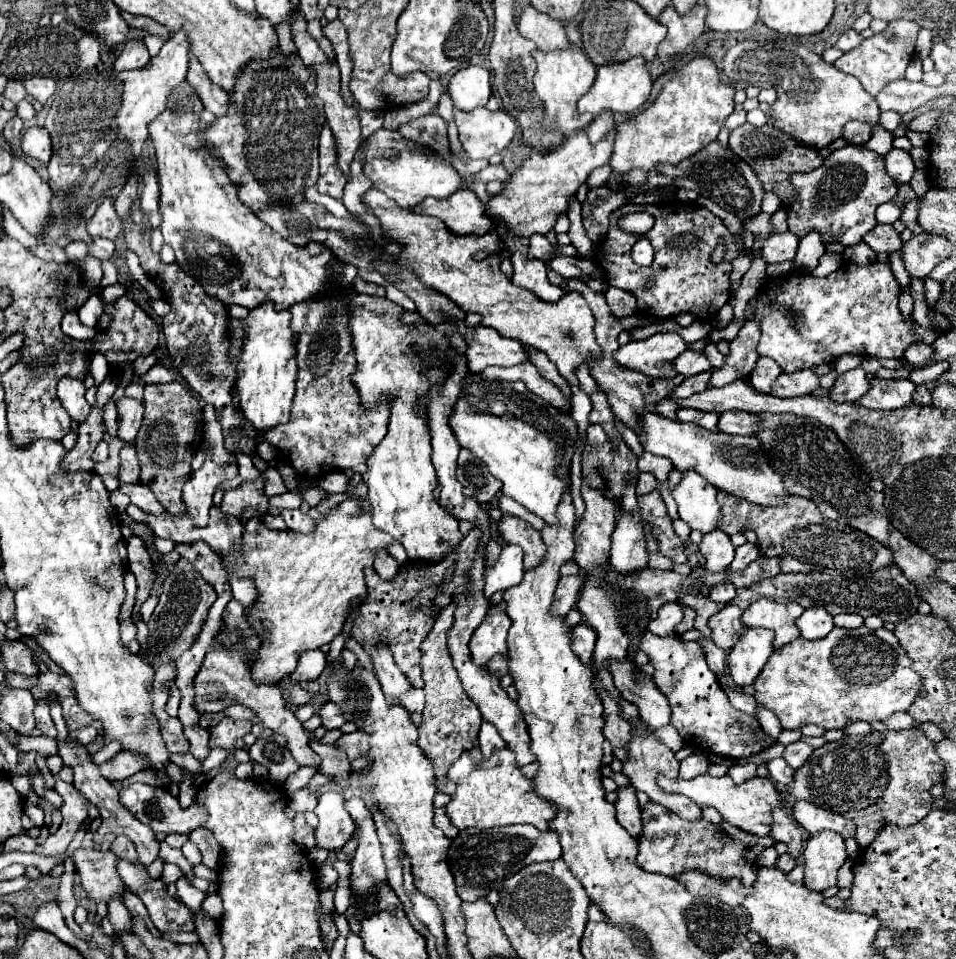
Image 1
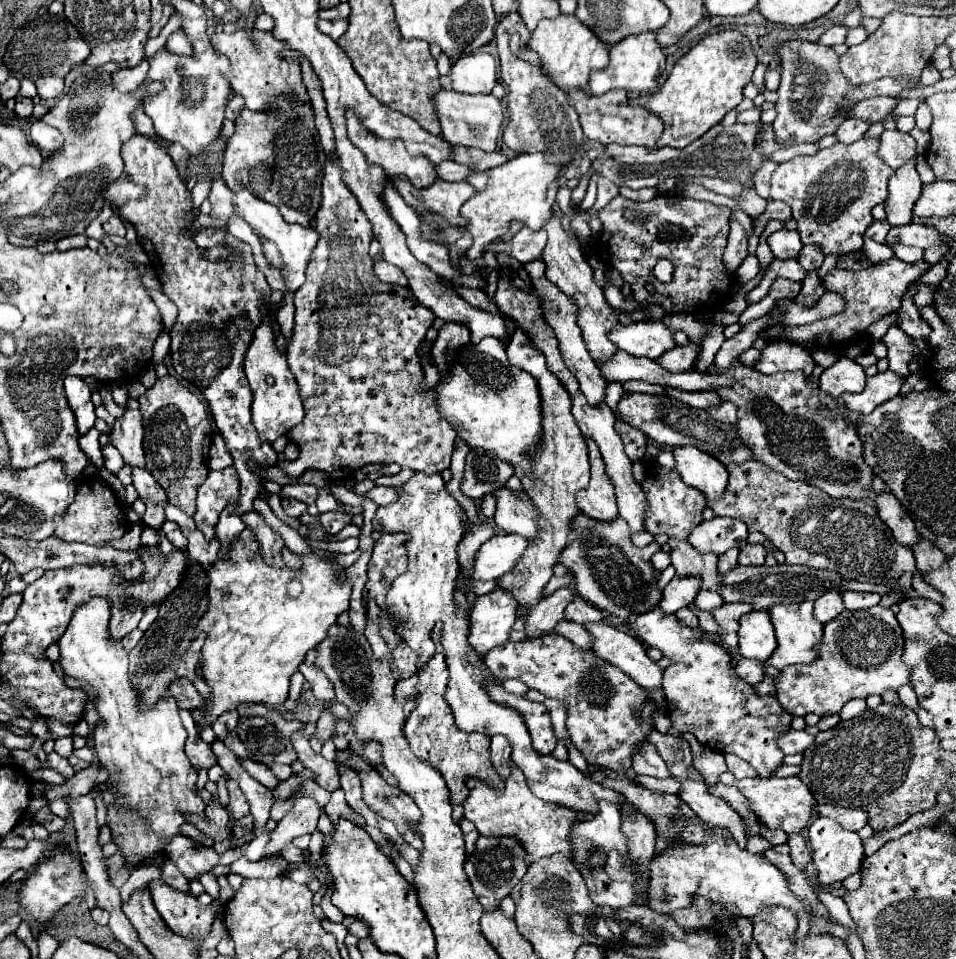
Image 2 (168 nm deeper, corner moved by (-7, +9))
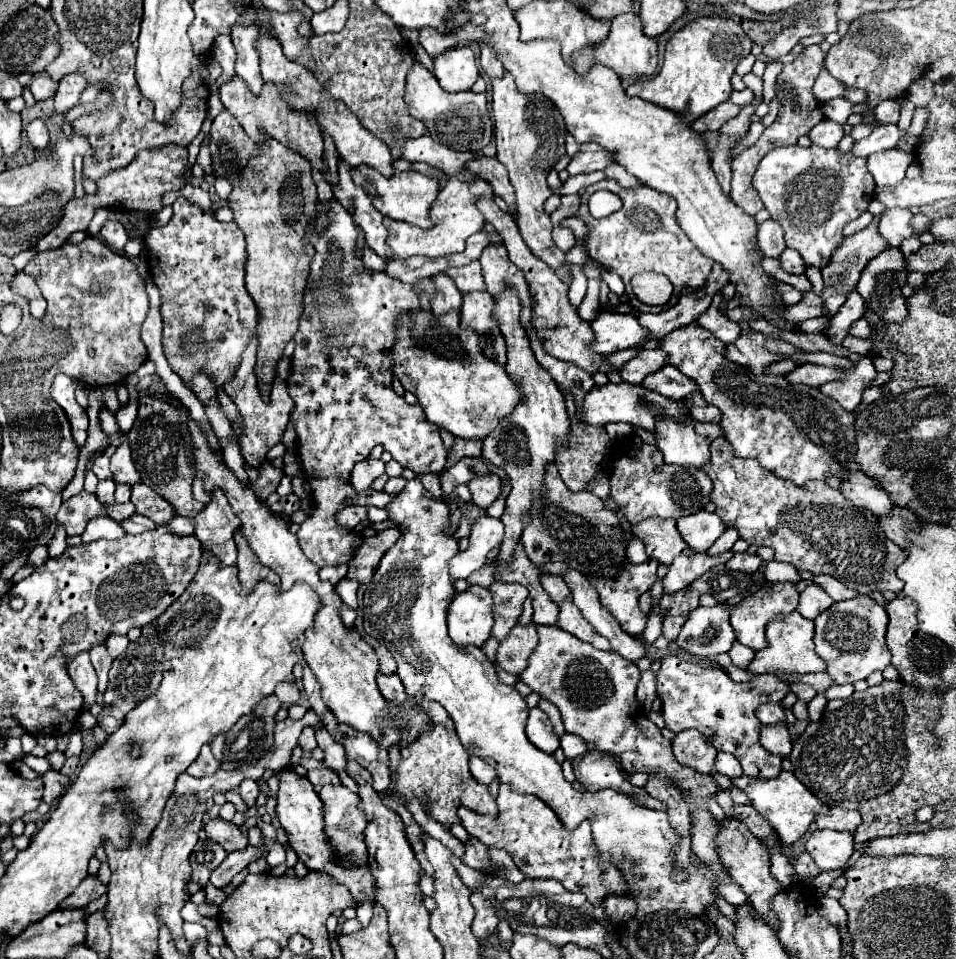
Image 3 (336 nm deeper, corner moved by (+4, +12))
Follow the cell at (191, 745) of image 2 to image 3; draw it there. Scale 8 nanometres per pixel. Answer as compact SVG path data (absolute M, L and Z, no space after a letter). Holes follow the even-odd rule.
M203 746L201 756L187 768L191 776L210 776L219 768L219 761L214 757L209 746Z

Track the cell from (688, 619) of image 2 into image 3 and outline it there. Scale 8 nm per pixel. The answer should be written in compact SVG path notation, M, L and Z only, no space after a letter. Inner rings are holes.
M665 616L663 618L663 636L667 640L677 640L677 634L679 634L683 622L685 622L685 618L681 618L681 616Z

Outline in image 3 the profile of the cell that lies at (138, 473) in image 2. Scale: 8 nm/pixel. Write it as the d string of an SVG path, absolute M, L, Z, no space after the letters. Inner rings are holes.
M143 482L131 488L131 502L135 504L135 510L139 514L147 516L155 524L165 524L165 522L169 522L169 518L175 516L173 506L165 498L161 498L159 494L155 494Z

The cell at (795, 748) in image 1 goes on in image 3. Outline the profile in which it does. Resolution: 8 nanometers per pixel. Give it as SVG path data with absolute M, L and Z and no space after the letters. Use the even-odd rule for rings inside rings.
M767 702L765 706L757 708L757 718L761 724L779 724L785 722L785 712L781 702Z

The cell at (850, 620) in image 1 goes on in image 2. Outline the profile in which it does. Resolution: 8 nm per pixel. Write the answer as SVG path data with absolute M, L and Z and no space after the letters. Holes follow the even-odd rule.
M844 591L842 593L844 605L848 611L858 611L858 609L868 609L874 607L880 601L878 593L858 593L858 591Z

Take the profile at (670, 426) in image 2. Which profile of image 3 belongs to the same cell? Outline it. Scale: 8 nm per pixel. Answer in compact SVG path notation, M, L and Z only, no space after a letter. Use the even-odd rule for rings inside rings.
M603 384L603 386L593 386L589 394L585 396L585 422L587 424L609 424L609 422L629 422L635 426L643 426L645 430L653 432L655 430L655 416L661 412L679 416L679 408L683 408L683 402L673 402L657 392L651 392L643 386L635 384Z

